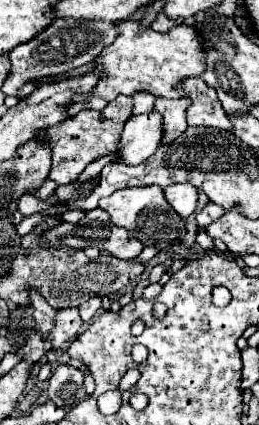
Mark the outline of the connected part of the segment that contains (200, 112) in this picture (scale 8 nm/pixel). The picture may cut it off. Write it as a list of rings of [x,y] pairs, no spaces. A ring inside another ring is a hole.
[[[188,78],[184,80],[182,88],[192,100],[188,108],[188,126],[212,126],[220,130],[232,130],[232,122],[222,110],[216,90],[212,90],[202,78]]]

